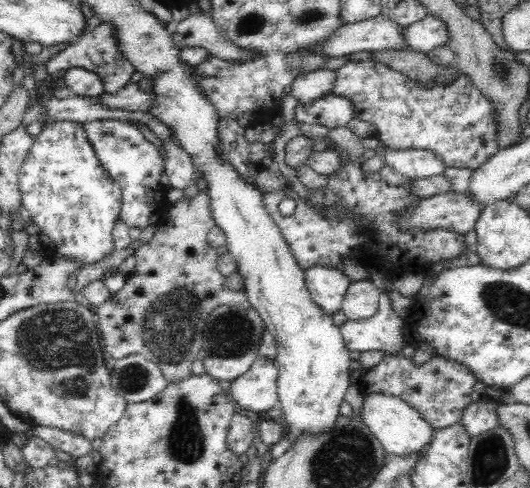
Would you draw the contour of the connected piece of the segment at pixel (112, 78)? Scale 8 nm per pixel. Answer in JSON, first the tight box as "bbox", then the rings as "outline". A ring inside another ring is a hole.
{"bbox":[43,24,135,94],"outline":[[[100,24],[90,33],[81,35],[68,45],[63,52],[51,56],[43,63],[45,63],[45,71],[47,71],[48,76],[77,68],[96,73],[103,81],[104,92],[107,94],[115,94],[115,92],[128,85],[129,78],[135,73],[133,66],[129,66],[129,61],[126,61],[118,52],[117,42],[114,38],[114,27],[110,24]]]}

